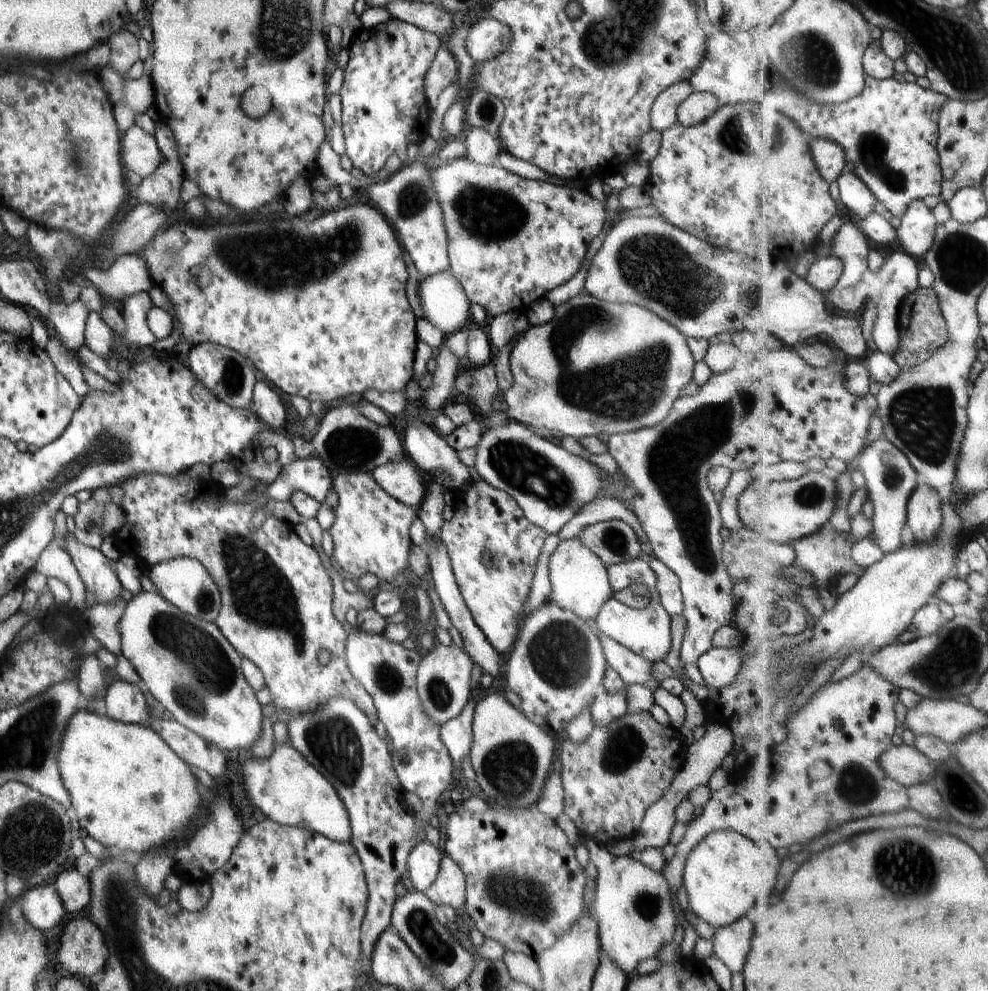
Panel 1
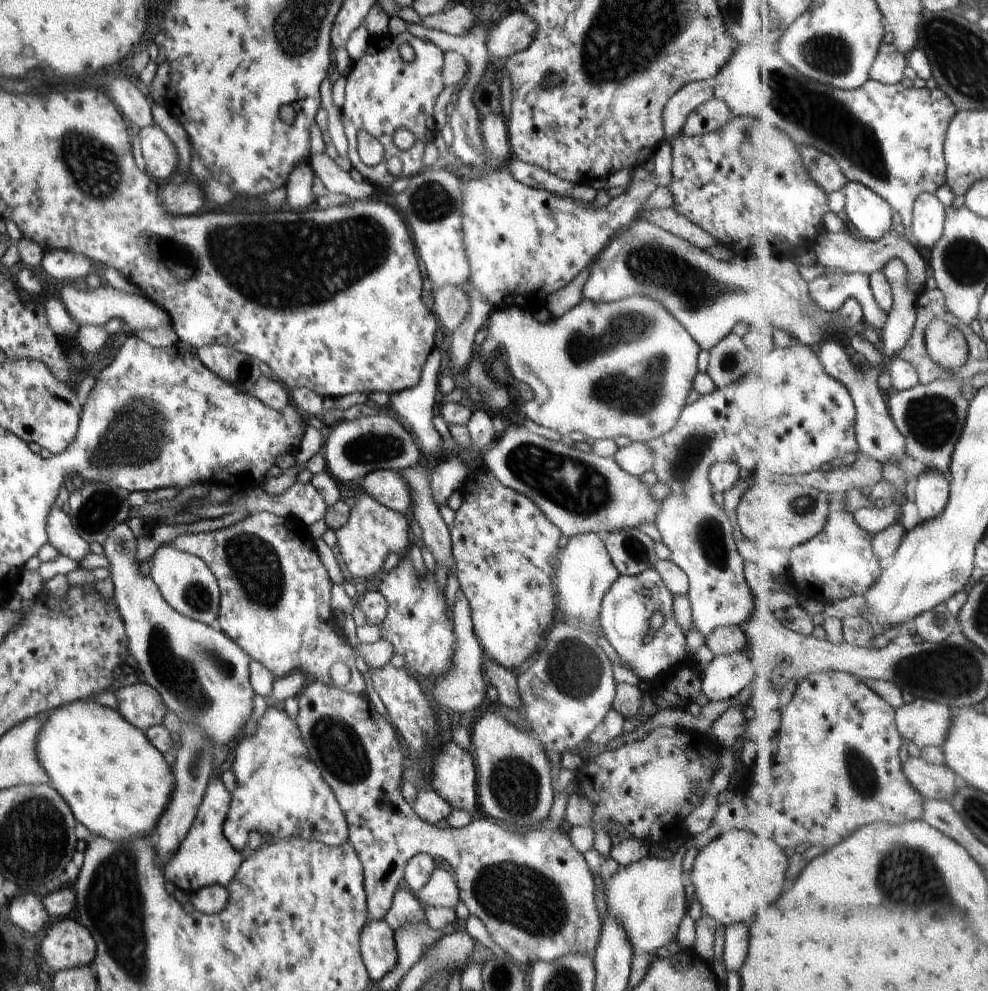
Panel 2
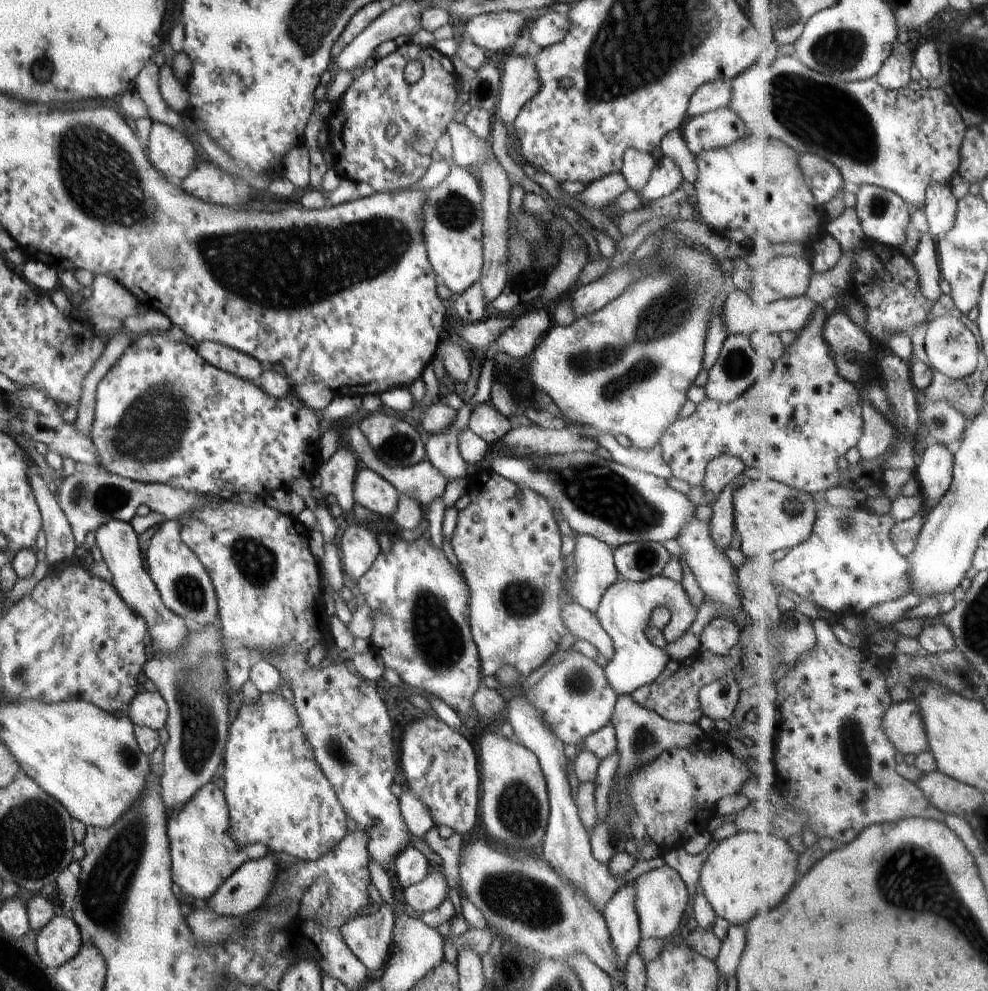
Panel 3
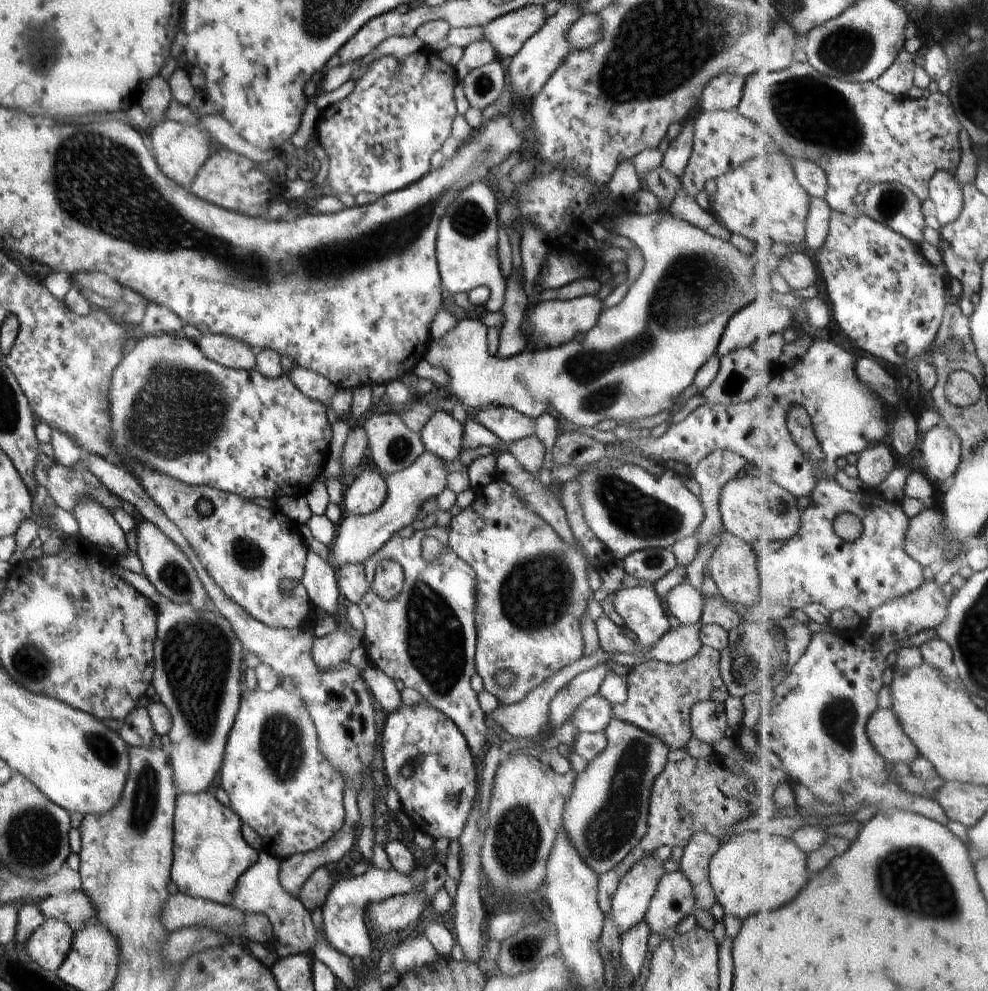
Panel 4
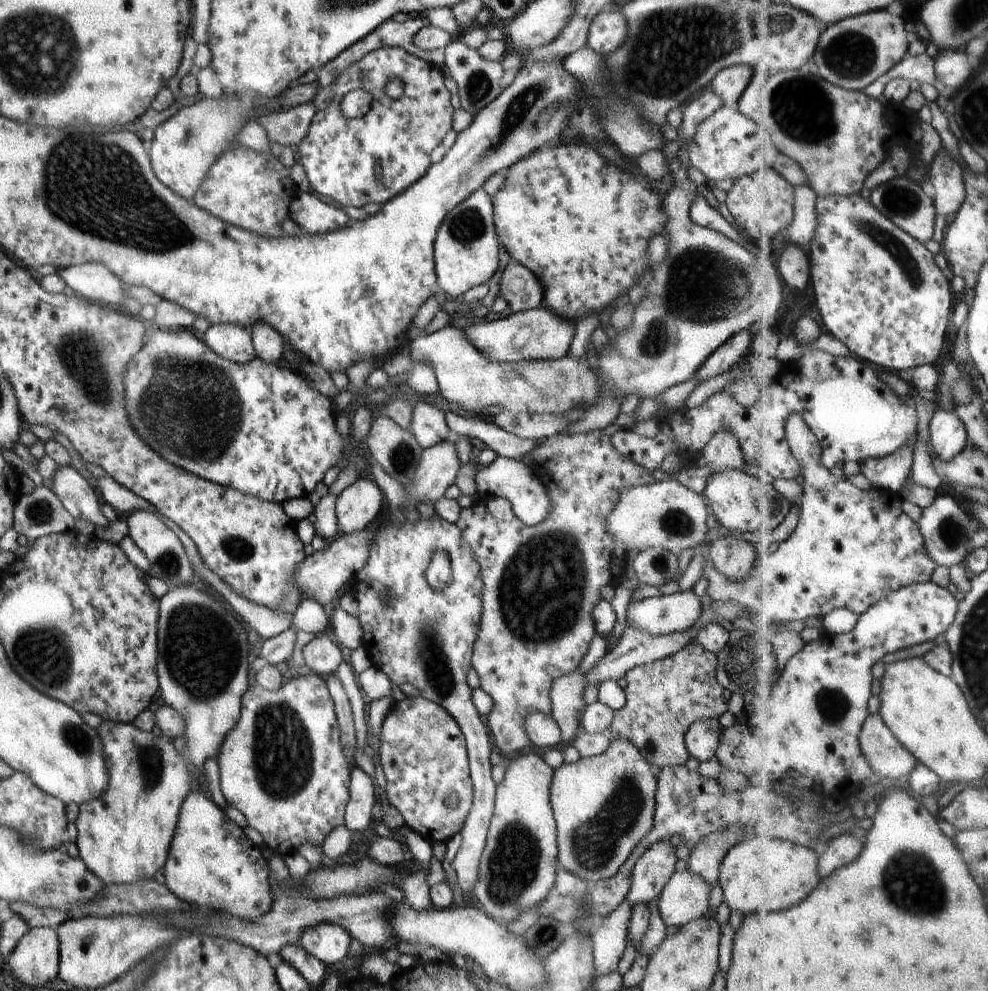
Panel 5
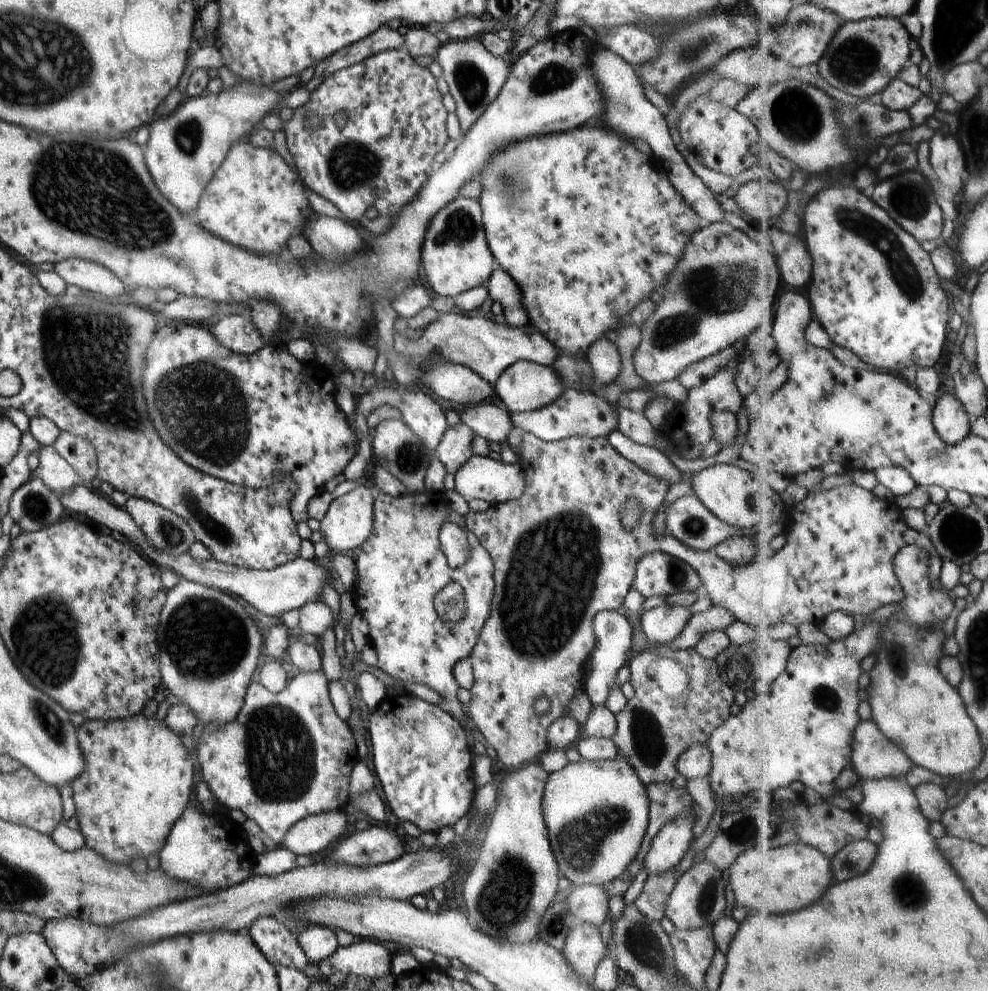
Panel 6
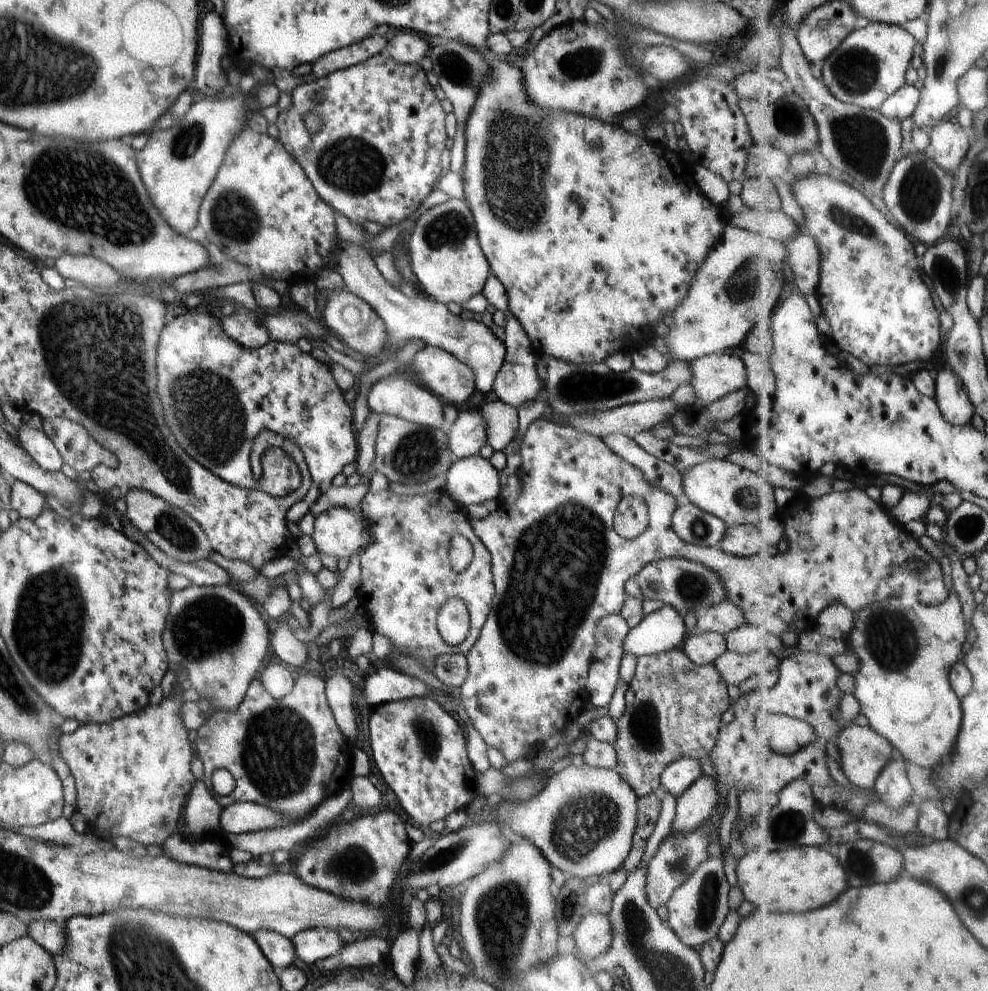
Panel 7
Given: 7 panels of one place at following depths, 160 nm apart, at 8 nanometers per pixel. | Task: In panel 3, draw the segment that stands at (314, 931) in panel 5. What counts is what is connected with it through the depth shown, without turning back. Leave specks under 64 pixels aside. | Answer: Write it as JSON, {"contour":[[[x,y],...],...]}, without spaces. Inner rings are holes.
{"contour":[[[268,851],[255,861],[245,862],[239,869],[236,869],[232,876],[229,876],[220,888],[206,900],[210,909],[220,916],[244,917],[257,909],[260,909],[269,889],[273,886],[276,871],[276,859],[279,856],[272,851]],[[382,901],[375,914],[349,918],[340,930],[354,956],[368,970],[376,972],[389,959],[394,923],[393,910]]]}

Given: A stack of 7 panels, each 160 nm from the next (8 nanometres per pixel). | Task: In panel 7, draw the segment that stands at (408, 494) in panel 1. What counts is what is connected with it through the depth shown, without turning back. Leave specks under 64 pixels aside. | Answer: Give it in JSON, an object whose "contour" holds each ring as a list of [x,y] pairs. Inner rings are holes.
{"contour":[[[336,506],[314,517],[315,527],[310,534],[317,552],[334,558],[348,558],[361,550],[367,532],[360,510]]]}

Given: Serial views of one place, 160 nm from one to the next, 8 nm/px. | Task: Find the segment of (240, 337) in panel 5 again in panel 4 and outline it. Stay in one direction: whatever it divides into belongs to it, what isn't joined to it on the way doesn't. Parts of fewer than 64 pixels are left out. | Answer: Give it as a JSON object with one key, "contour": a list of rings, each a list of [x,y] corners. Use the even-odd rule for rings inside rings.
{"contour":[[[205,334],[196,340],[206,358],[234,370],[255,369],[257,358],[253,348],[240,339],[223,334]]]}

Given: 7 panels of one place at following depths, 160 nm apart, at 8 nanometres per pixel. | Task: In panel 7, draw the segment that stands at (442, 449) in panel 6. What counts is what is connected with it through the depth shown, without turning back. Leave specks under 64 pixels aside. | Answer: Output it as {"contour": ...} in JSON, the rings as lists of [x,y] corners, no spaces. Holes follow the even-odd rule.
{"contour":[[[479,410],[459,411],[447,433],[449,449],[457,459],[479,456],[480,448],[487,444],[487,424]]]}

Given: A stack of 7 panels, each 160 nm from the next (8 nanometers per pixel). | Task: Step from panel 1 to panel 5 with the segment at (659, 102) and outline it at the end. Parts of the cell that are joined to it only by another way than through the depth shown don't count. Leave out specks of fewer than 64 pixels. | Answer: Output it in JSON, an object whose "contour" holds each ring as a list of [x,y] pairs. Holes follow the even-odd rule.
{"contour":[[[745,64],[723,68],[714,75],[710,87],[722,99],[723,106],[735,108],[740,95],[750,84],[754,72],[756,70]]]}

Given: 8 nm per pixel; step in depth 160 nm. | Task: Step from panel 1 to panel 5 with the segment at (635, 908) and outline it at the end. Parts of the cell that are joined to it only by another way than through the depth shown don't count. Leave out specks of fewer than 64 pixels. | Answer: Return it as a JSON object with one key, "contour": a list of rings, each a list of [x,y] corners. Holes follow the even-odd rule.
{"contour":[[[690,870],[683,872],[674,871],[670,880],[664,885],[659,894],[659,913],[665,926],[681,927],[706,914],[706,910],[711,907],[708,903],[710,891],[709,884],[698,873]]]}

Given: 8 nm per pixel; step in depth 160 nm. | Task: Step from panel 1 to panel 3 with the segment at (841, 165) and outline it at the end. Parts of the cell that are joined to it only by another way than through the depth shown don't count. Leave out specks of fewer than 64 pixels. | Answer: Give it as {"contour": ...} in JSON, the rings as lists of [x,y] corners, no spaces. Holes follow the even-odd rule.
{"contour":[[[803,153],[801,165],[808,184],[821,205],[832,202],[842,192],[846,180],[843,172],[833,162],[820,155]]]}

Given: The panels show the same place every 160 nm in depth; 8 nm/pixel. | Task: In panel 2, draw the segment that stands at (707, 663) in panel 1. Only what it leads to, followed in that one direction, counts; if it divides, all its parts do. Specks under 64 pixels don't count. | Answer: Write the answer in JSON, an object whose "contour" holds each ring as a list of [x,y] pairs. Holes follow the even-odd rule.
{"contour":[[[744,651],[716,655],[704,670],[701,691],[709,701],[728,700],[752,685],[755,670]]]}

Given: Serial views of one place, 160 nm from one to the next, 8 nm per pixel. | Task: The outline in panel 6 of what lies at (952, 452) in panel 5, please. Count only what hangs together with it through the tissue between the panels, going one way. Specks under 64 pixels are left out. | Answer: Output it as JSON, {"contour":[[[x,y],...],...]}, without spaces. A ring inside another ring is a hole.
{"contour":[[[946,393],[936,403],[935,425],[949,445],[959,445],[972,433],[970,413],[955,394]]]}

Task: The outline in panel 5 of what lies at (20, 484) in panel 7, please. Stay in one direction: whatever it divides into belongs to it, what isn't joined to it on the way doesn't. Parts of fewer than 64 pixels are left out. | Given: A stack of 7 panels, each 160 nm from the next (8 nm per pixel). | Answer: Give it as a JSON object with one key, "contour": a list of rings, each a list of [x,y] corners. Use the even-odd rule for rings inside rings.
{"contour":[[[25,485],[20,493],[13,510],[13,529],[18,534],[24,534],[30,540],[61,533],[68,530],[77,530],[74,525],[74,517],[64,508],[57,496],[48,487],[36,487]]]}

